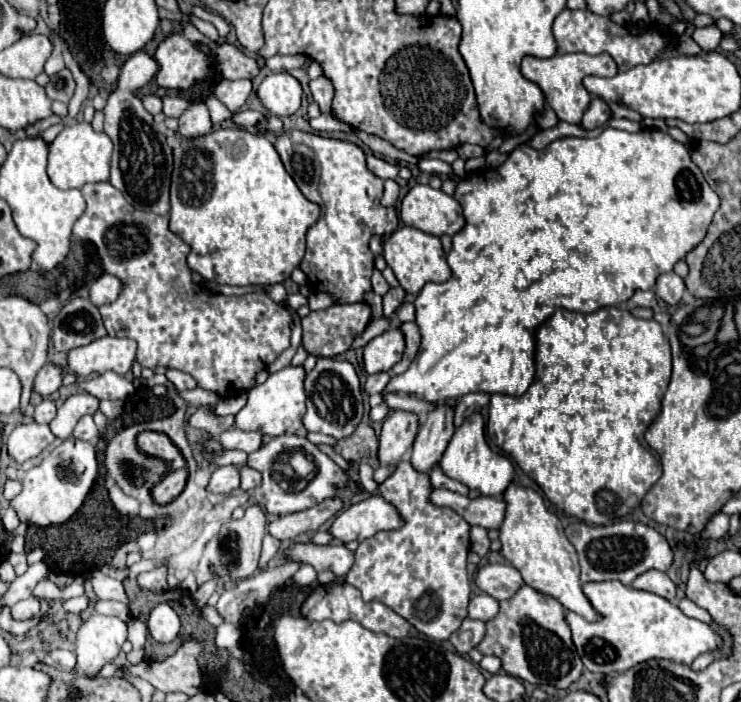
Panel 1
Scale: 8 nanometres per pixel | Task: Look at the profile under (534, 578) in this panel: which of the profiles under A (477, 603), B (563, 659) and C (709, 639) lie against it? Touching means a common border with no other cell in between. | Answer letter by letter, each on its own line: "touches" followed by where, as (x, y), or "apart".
A: apart
B: touches (548, 595)
C: touches (591, 606)

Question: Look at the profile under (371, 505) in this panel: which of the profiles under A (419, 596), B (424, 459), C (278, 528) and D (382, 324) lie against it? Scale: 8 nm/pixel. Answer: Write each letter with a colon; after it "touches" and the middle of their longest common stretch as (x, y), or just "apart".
A: touches (396, 511)
B: apart
C: touches (334, 516)
D: apart

